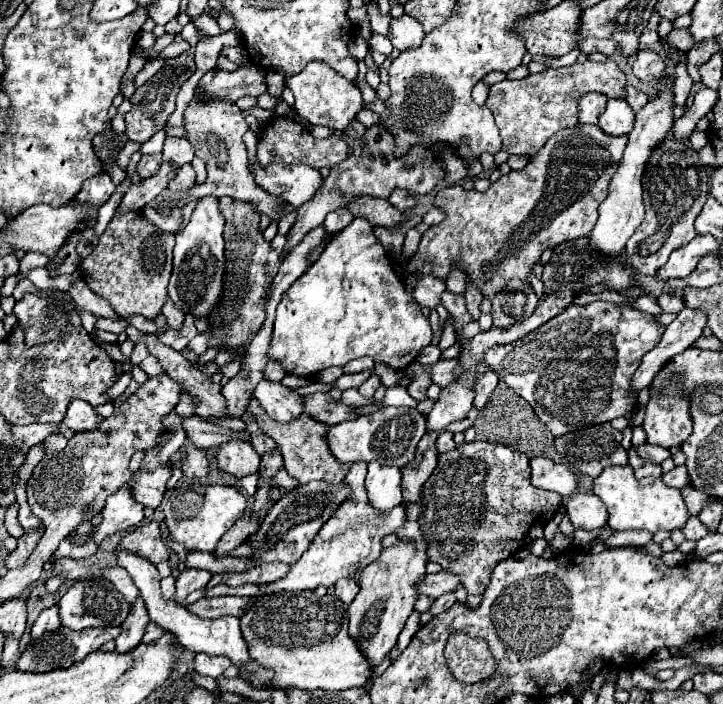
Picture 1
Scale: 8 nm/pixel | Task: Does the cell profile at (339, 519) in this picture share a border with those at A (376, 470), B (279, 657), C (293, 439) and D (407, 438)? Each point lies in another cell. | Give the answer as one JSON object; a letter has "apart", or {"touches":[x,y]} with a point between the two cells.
{"A":{"touches":[368,499]},"B":{"touches":[290,590]},"C":{"touches":[346,473]},"D":{"touches":[359,461]}}

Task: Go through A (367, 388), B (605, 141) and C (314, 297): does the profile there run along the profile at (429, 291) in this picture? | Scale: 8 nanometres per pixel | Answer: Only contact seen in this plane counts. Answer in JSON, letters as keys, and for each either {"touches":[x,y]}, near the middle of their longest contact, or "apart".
{"A":"apart","B":{"touches":[430,272]},"C":{"touches":[415,300]}}

